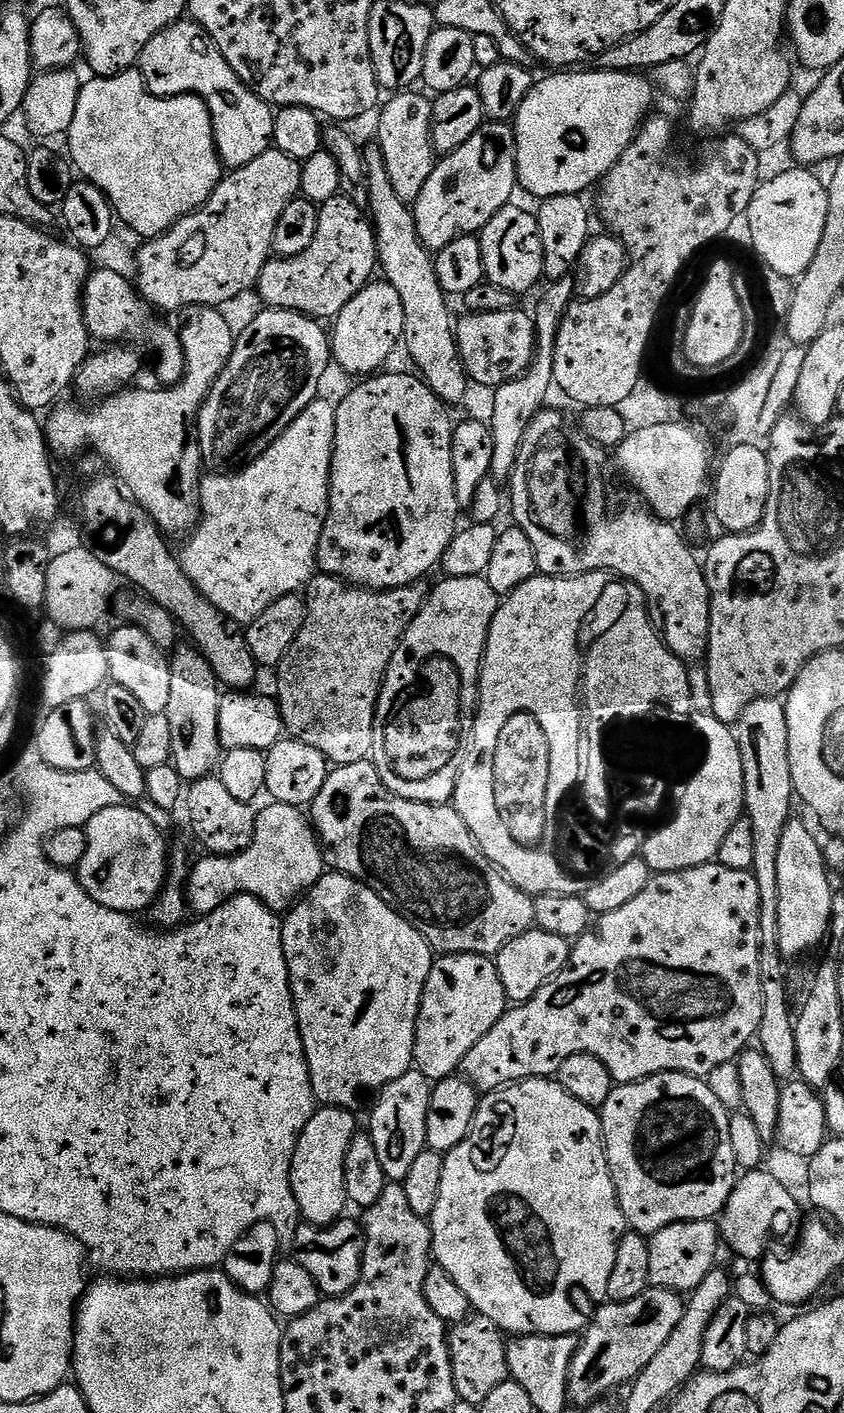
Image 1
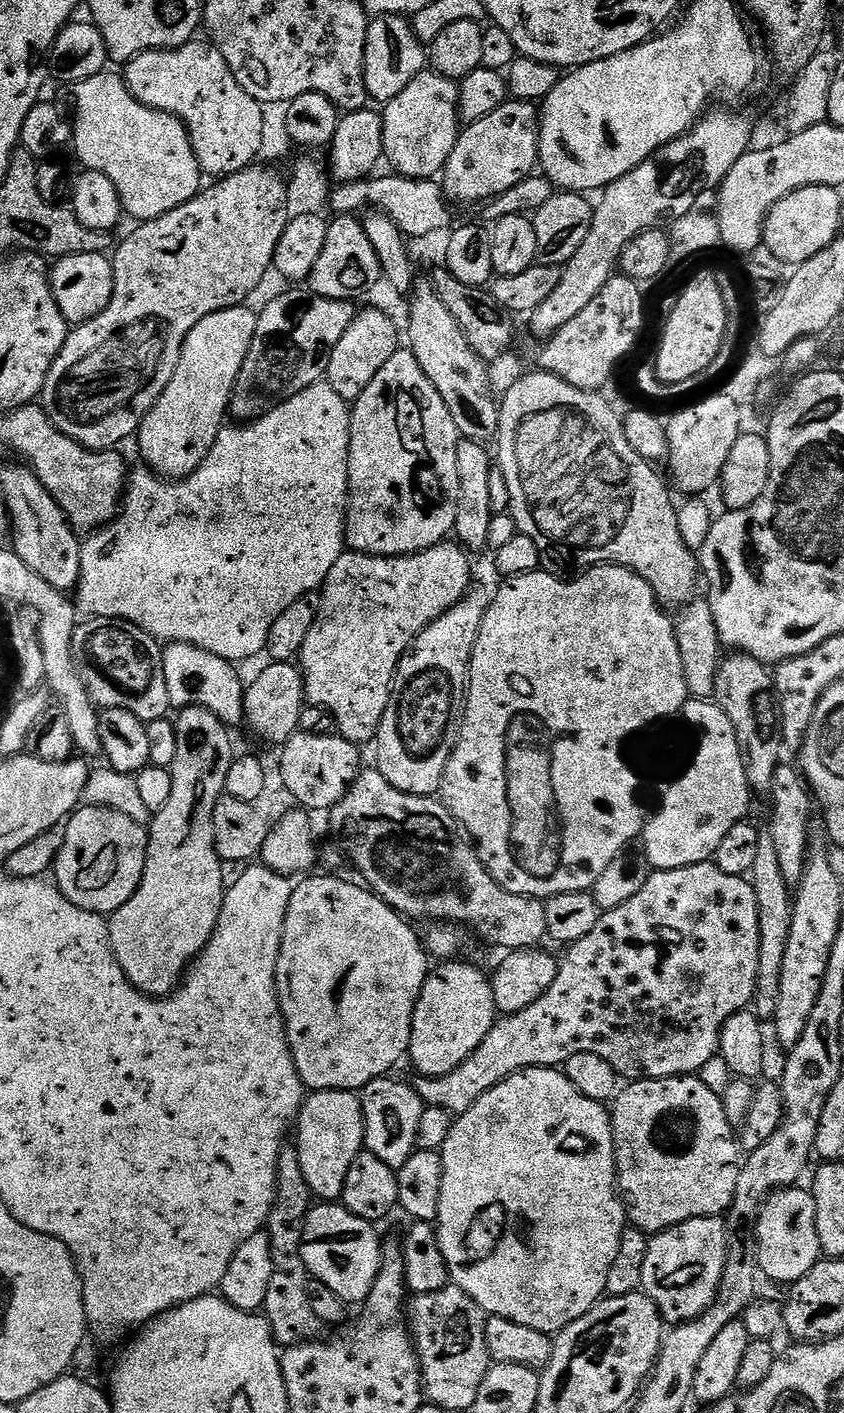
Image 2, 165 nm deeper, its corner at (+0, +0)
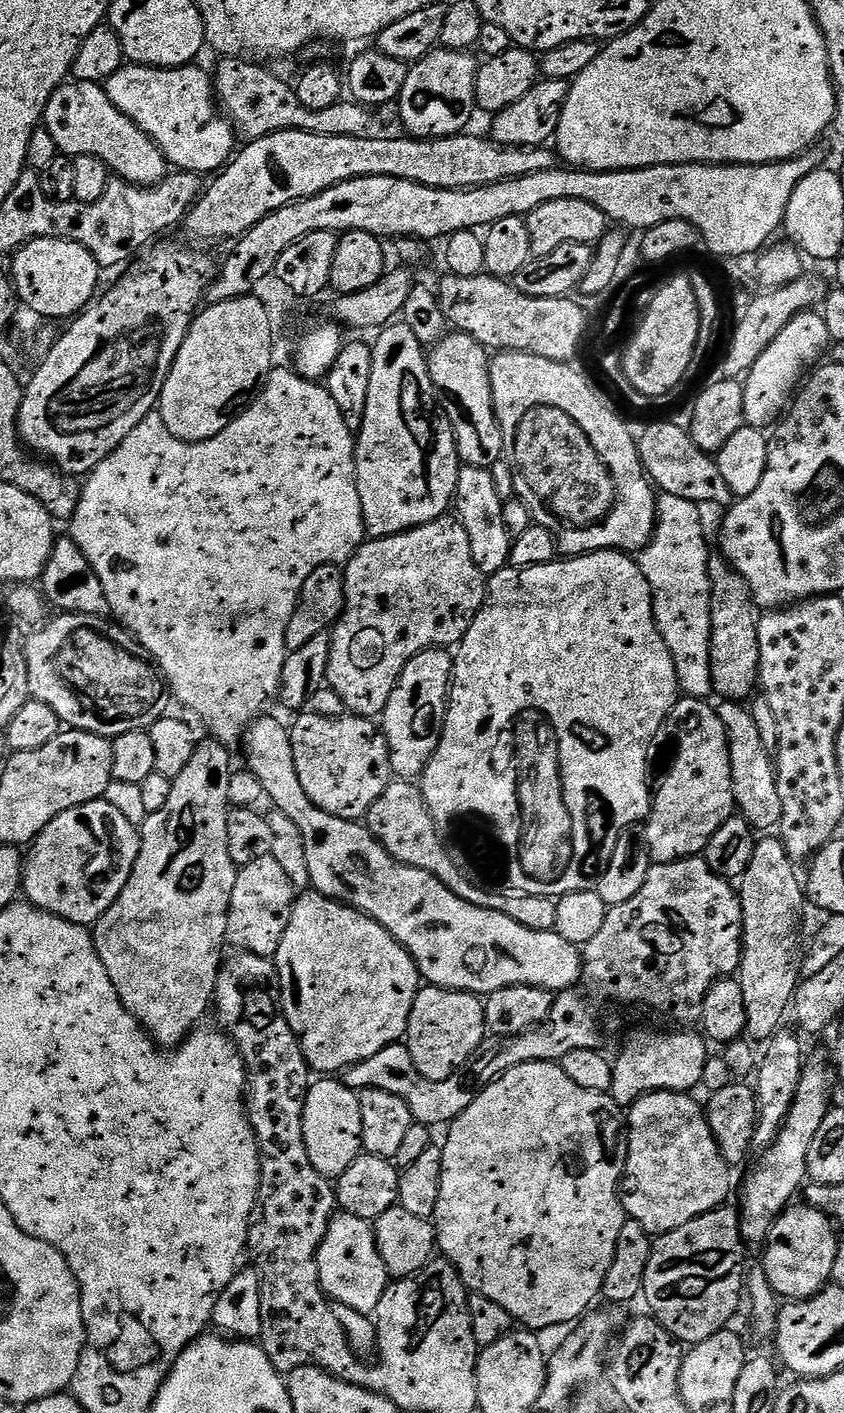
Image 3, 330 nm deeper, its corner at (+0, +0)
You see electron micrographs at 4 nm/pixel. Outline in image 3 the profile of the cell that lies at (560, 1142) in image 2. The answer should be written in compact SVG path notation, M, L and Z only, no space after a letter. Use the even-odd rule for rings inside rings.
M530 1062L522 1066L514 1066L514 1070L502 1074L493 1084L486 1086L486 1090L482 1090L482 1094L478 1094L478 1098L474 1098L474 1103L467 1110L462 1110L462 1114L457 1120L453 1120L451 1124L447 1125L446 1132L448 1132L448 1137L442 1141L444 1150L442 1154L442 1186L438 1190L438 1206L434 1217L436 1243L443 1259L454 1265L456 1273L460 1276L460 1281L463 1282L469 1293L490 1298L490 1302L498 1302L498 1306L502 1306L502 1310L506 1310L506 1314L510 1314L513 1321L525 1329L537 1330L544 1327L558 1326L559 1324L575 1325L593 1307L591 1304L595 1302L596 1296L598 1300L598 1297L603 1293L606 1270L610 1270L610 1262L614 1262L614 1250L618 1246L618 1234L622 1230L626 1219L624 1201L622 1199L622 1109L620 1105L607 1092L582 1090L582 1086L577 1086L566 1075L566 1070L562 1070L559 1063Z

